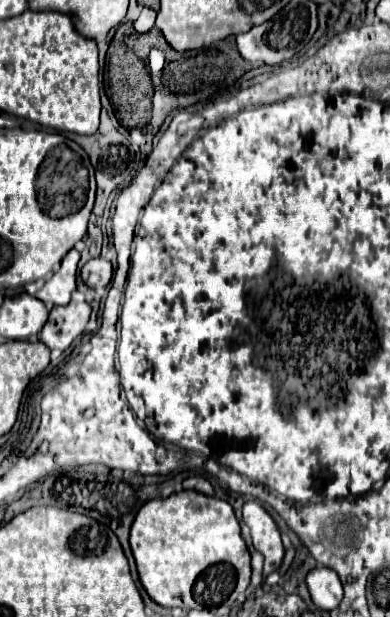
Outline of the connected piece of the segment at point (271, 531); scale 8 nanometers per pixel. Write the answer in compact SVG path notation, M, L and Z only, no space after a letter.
M250 500L242 508L244 522L250 528L252 544L258 552L264 554L264 576L280 568L280 562L284 558L284 546L278 532L278 526L274 524L272 516L262 508L262 504Z

